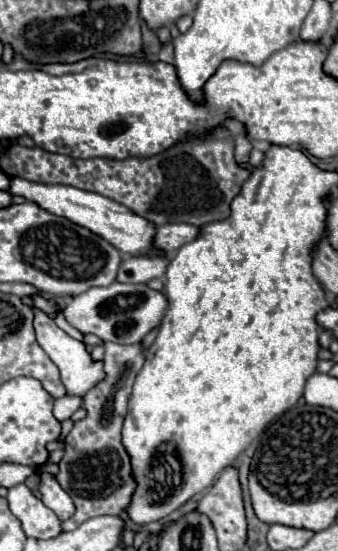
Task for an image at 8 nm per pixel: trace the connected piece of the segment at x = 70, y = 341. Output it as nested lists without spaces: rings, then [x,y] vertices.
[[[35,309],[35,333],[37,333],[37,343],[43,347],[43,351],[49,355],[49,359],[59,367],[61,371],[61,381],[67,389],[67,395],[75,395],[75,397],[85,397],[85,393],[99,385],[105,379],[105,371],[103,371],[103,361],[95,361],[91,357],[91,353],[87,351],[83,341],[77,341],[73,337],[69,337],[63,329],[59,329],[55,325],[55,321],[51,317],[47,317],[43,311]]]

